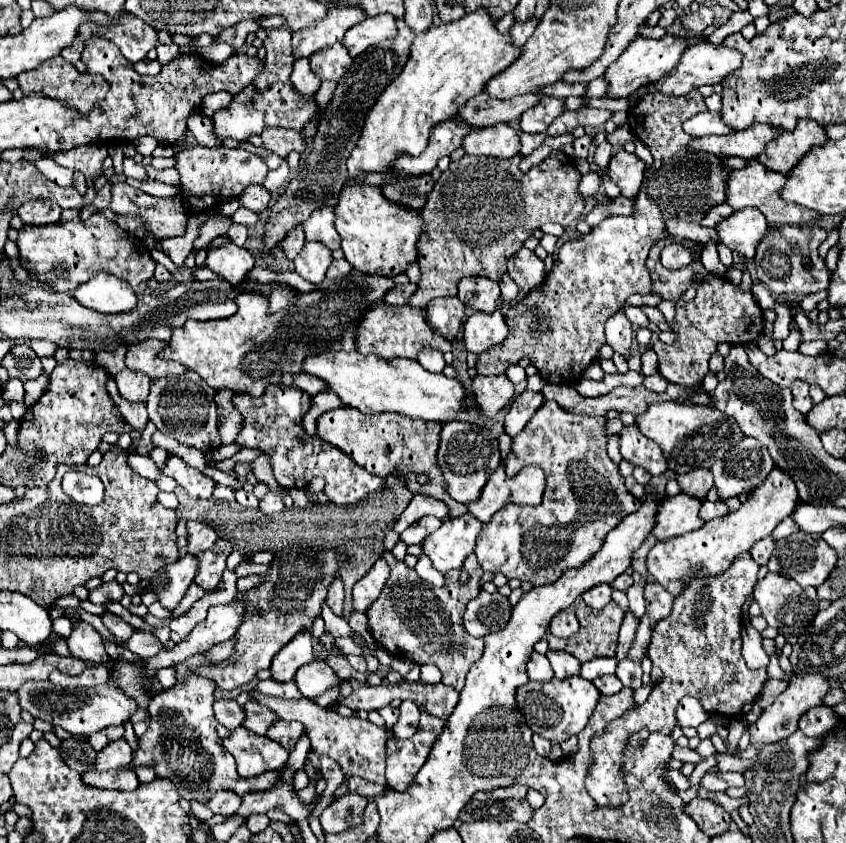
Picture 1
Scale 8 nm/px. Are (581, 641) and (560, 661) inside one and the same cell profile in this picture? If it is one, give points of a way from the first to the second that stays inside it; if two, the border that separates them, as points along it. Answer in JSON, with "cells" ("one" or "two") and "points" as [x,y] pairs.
{"cells":"two","points":[[549,650],[566,651],[567,653],[573,655],[573,657],[576,657],[582,664]]}

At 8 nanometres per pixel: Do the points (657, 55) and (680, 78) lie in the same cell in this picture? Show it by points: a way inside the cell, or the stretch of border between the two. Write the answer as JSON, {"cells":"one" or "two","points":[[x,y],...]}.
{"cells":"two","points":[[647,84],[659,82],[659,79],[662,79],[665,75],[670,75],[674,68],[678,66],[683,51],[686,51],[688,47]]}

